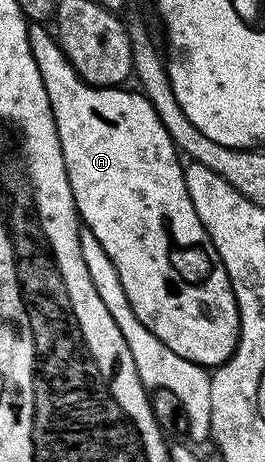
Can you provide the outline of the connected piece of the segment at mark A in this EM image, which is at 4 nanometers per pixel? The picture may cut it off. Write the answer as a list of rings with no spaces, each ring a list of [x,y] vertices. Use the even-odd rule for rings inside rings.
[[[42,25],[29,28],[30,48],[52,105],[60,149],[64,153],[64,169],[72,185],[79,220],[104,245],[104,253],[108,253],[112,265],[116,265],[116,273],[120,273],[120,285],[124,285],[132,313],[136,313],[155,339],[164,341],[172,353],[207,369],[227,363],[236,349],[241,328],[236,297],[224,261],[220,261],[220,253],[216,253],[200,217],[196,217],[192,197],[188,197],[184,163],[172,137],[168,137],[168,129],[164,129],[145,95],[122,91],[121,86],[93,87],[84,82],[58,46],[57,38],[45,29]]]

